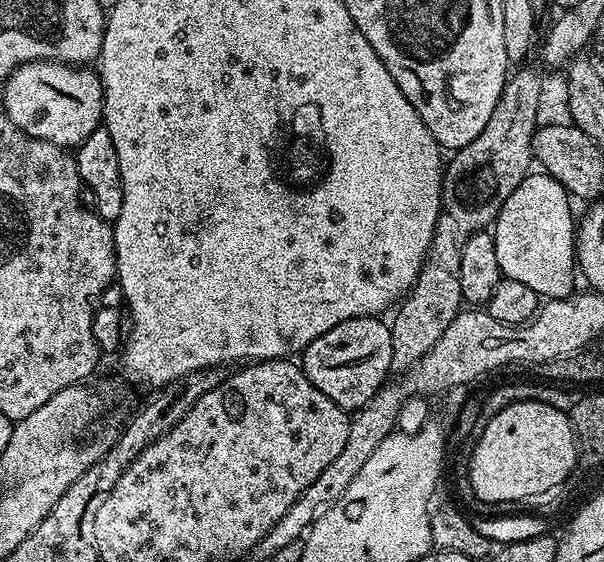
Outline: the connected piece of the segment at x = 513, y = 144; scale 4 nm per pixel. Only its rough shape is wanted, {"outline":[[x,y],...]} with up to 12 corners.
{"outline":[[509,76],[453,152],[414,286],[393,312],[391,372],[444,337],[460,253],[532,171],[542,79]]}

